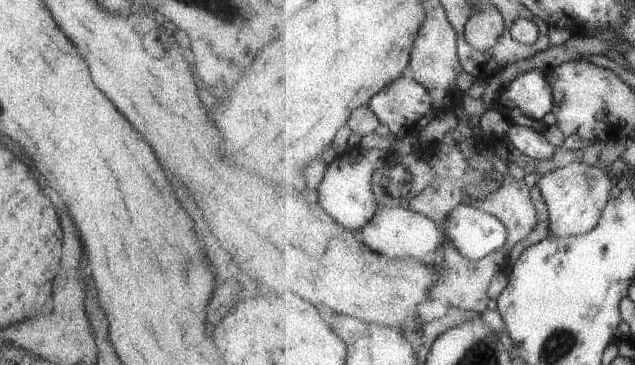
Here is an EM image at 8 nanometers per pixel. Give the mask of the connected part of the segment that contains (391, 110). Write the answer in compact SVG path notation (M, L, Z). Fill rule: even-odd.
M416 77L398 78L388 88L378 93L369 105L378 113L383 124L387 124L396 138L417 135L442 112L434 106L434 96L430 89Z

